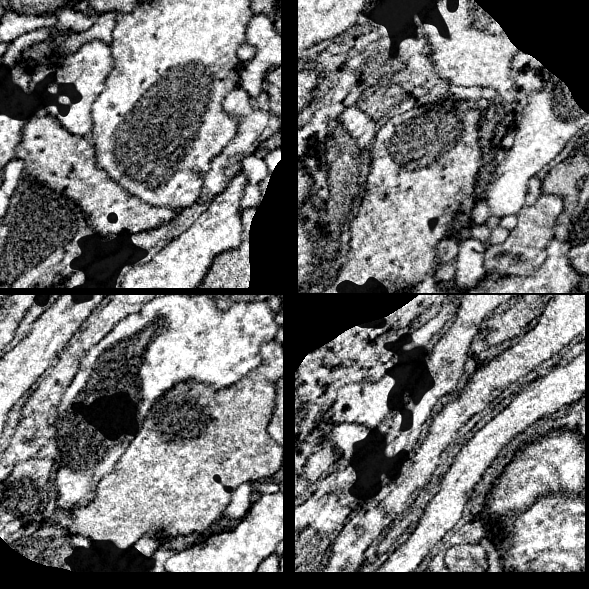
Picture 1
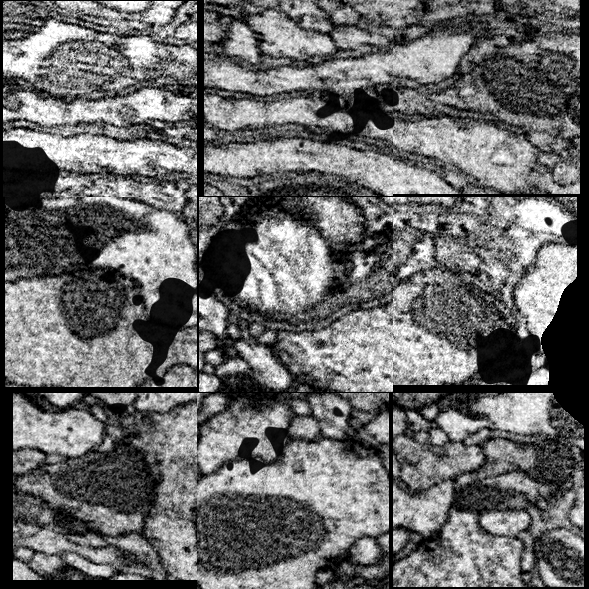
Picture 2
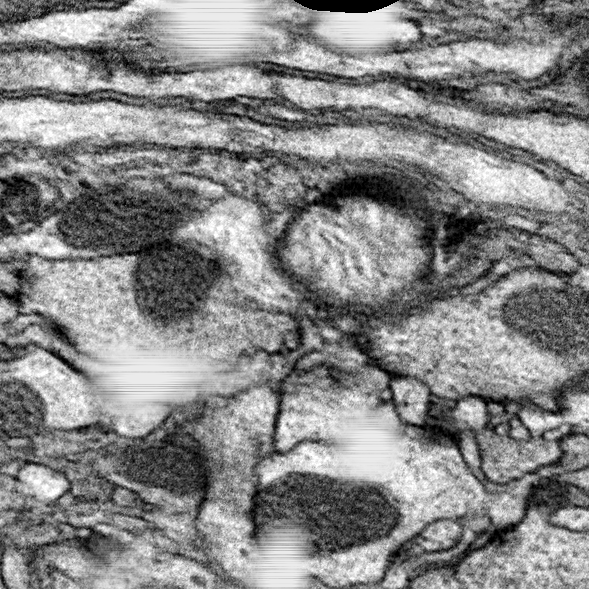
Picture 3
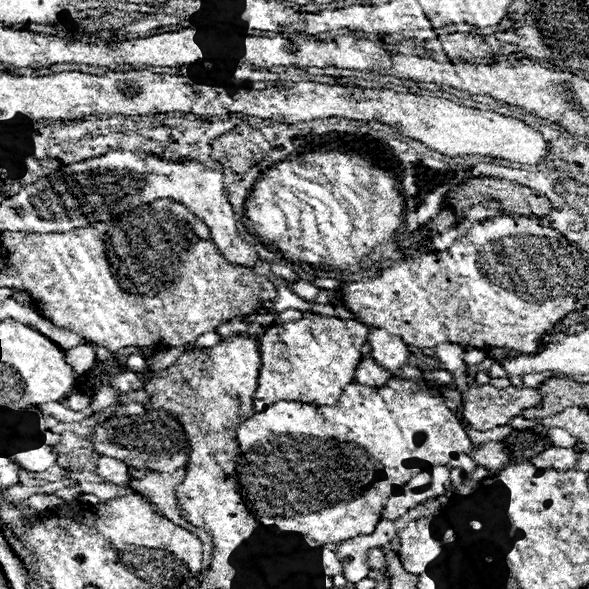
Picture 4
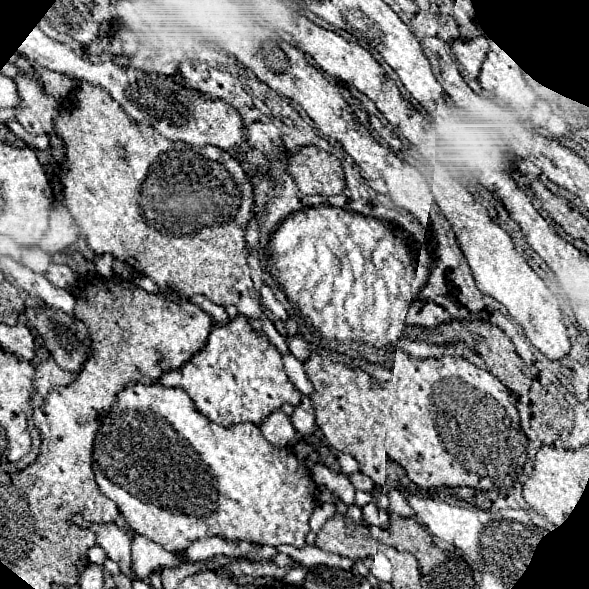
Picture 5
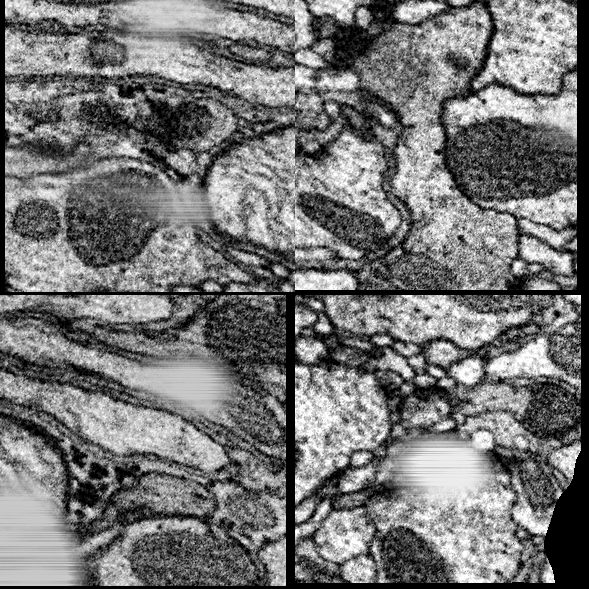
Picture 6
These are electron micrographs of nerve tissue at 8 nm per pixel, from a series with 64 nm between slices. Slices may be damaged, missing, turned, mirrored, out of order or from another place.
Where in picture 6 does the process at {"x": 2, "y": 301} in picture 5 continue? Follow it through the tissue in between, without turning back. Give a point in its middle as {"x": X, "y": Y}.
{"x": 306, "y": 112}

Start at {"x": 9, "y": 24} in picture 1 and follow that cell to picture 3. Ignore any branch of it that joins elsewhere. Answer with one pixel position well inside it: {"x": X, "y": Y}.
{"x": 346, "y": 356}

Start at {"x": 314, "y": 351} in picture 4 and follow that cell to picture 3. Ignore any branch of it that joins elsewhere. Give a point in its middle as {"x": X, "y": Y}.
{"x": 332, "y": 406}

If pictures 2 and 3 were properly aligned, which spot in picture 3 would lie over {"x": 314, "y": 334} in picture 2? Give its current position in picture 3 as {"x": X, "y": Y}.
{"x": 392, "y": 319}

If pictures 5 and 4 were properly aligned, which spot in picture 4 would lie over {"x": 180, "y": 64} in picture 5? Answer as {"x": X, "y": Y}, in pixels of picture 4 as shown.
{"x": 60, "y": 157}

